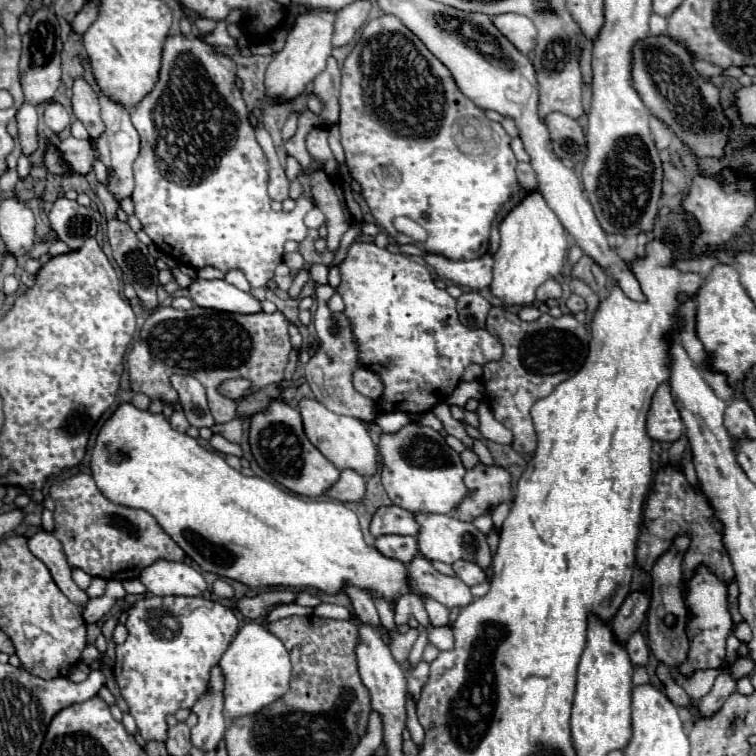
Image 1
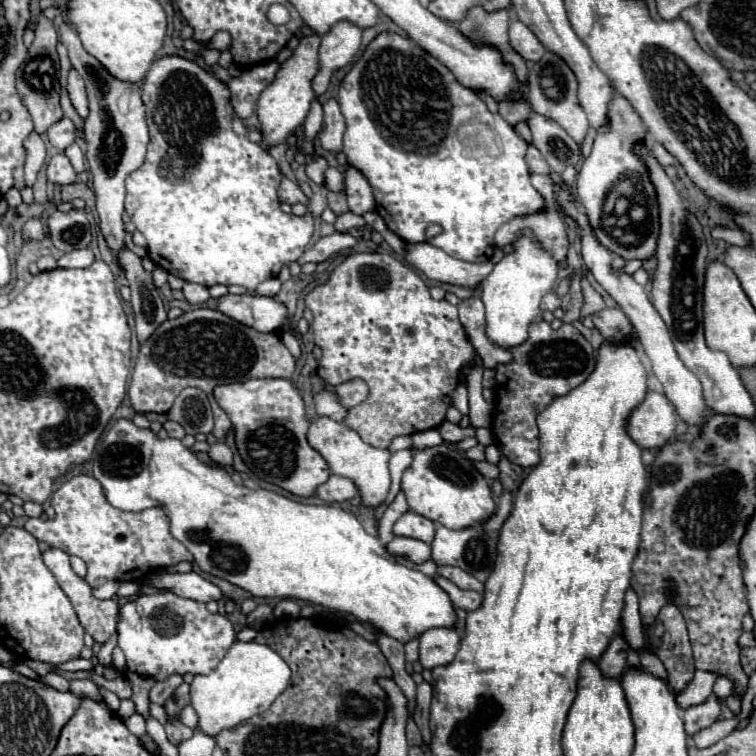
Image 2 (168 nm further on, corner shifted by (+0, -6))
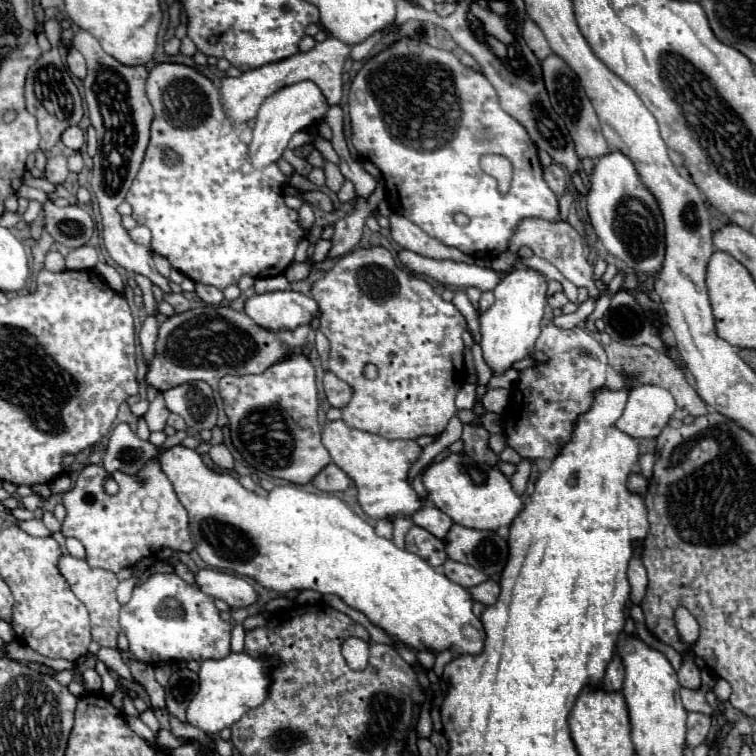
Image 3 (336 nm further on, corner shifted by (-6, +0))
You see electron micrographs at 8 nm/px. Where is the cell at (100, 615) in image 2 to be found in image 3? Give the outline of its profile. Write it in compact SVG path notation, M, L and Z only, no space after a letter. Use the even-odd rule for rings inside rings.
M71 555L61 557L59 571L67 579L67 583L71 585L71 591L77 595L77 599L87 607L87 611L91 615L93 639L101 647L117 647L117 635L121 633L121 627L119 627L119 609L121 609L121 605L115 597L115 587L119 583L115 573L109 573L109 571L103 571L103 569L93 569L93 567L87 565L87 561L75 559Z

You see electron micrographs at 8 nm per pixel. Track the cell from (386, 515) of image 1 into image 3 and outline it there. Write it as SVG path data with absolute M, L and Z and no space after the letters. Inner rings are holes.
M425 505L423 509L415 511L415 513L411 515L411 521L413 521L415 525L427 529L429 533L433 533L433 535L439 537L439 539L443 539L445 533L449 531L449 527L453 525L453 521L451 521L443 511L439 511L437 507L431 507L431 505Z

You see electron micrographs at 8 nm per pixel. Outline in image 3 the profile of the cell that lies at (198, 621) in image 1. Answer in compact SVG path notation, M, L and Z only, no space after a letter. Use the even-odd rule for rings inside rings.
M155 573L145 583L133 589L133 595L127 605L121 607L121 629L129 639L131 655L145 665L161 665L167 661L207 661L223 659L231 653L231 621L219 617L219 609L213 603L213 597L201 593L195 585L183 581L175 573Z

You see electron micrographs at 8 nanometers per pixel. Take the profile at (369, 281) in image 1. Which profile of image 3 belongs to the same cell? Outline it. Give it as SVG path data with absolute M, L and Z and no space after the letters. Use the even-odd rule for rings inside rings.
M385 247L355 249L337 259L335 267L319 279L311 297L317 301L321 311L319 331L329 339L329 371L339 379L347 381L355 393L347 407L343 407L343 421L359 431L375 433L385 439L417 439L419 435L439 435L449 419L457 413L455 395L465 383L463 365L463 331L467 323L453 303L441 299L435 289L401 269L391 251ZM373 363L379 369L377 379L363 375L365 365Z

